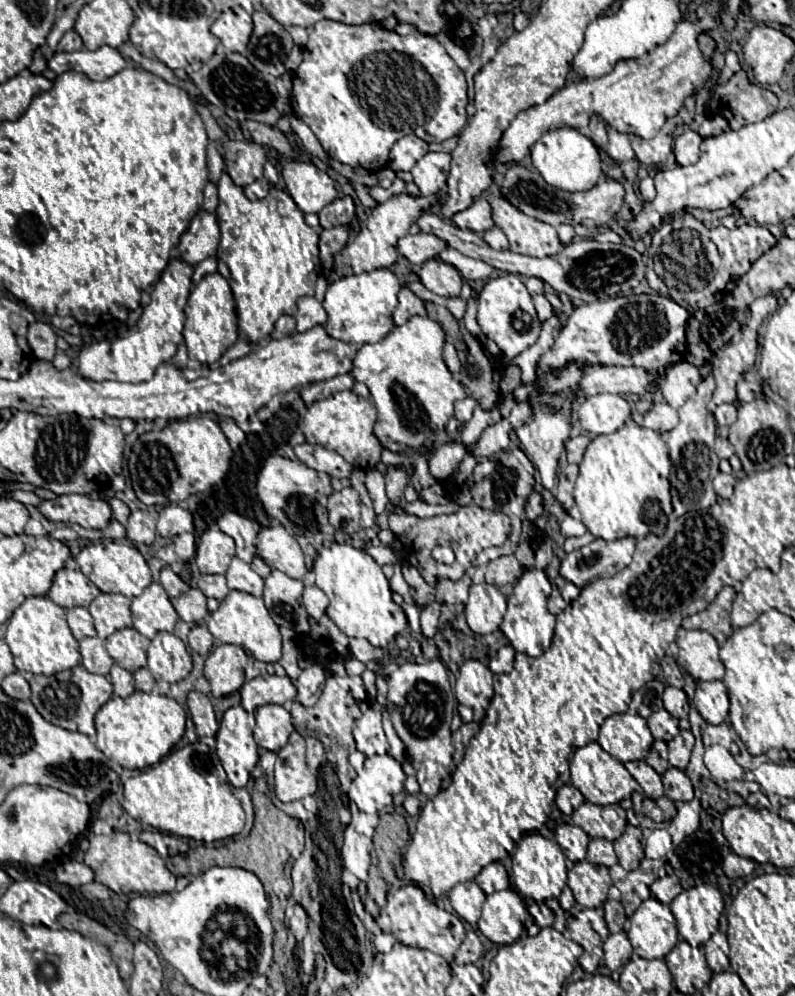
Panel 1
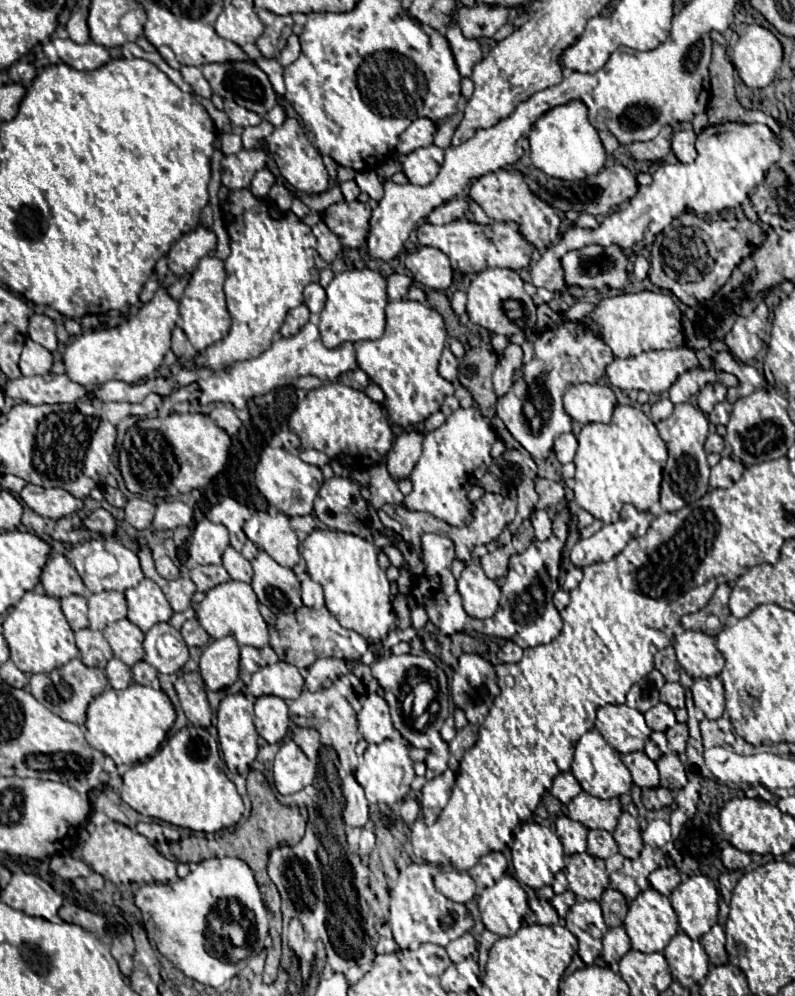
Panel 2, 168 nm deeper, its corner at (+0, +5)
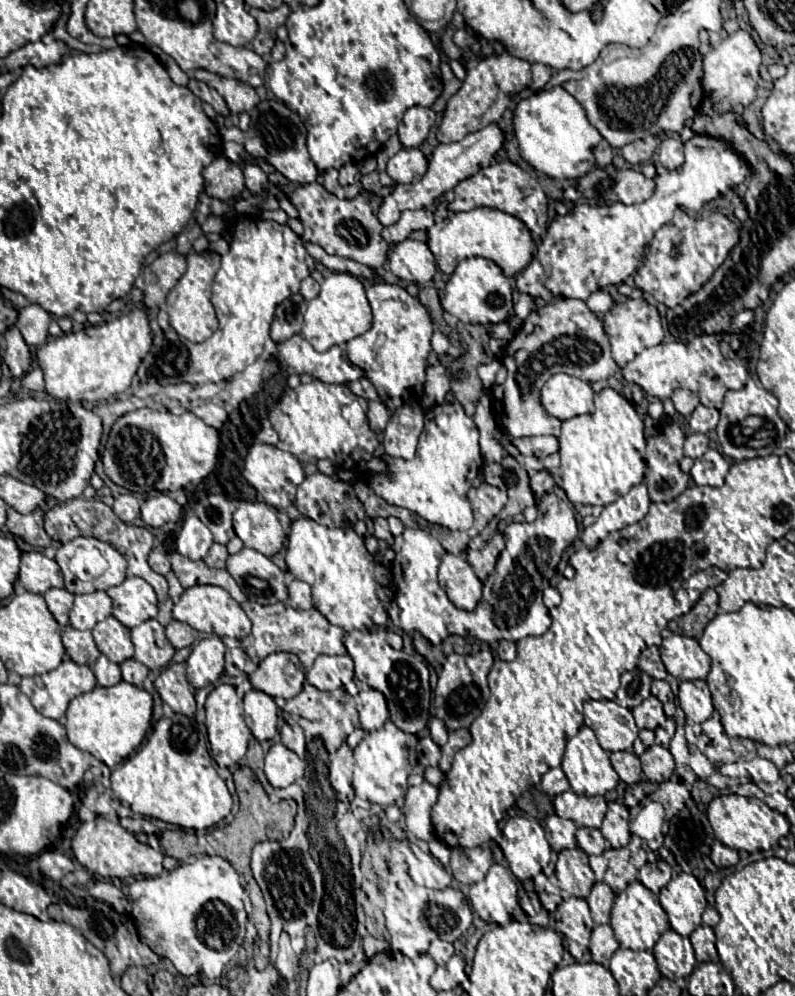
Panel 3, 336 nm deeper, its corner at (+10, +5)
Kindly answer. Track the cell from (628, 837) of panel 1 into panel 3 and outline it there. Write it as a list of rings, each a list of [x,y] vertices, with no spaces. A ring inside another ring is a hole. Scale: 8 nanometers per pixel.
[[[608,802],[608,812],[600,826],[602,836],[612,844],[612,848],[622,848],[630,842],[630,822],[628,808],[618,802]]]

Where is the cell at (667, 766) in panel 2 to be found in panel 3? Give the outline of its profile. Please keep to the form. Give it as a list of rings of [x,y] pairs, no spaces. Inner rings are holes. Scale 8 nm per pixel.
[[[652,744],[650,748],[646,748],[646,752],[640,756],[640,762],[642,762],[642,772],[654,784],[666,782],[674,772],[672,754],[668,748],[660,744]]]

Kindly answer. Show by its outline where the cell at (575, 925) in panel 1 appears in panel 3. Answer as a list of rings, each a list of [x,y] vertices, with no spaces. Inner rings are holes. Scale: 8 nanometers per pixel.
[[[568,898],[564,900],[556,912],[556,930],[566,938],[570,954],[582,962],[582,956],[588,950],[588,940],[590,932],[594,928],[594,922],[590,918],[590,910],[584,898]]]

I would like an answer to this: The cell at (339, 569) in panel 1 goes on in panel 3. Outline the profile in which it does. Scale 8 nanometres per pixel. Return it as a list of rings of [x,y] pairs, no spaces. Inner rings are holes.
[[[298,518],[290,526],[286,546],[288,572],[312,586],[314,606],[346,632],[372,630],[372,612],[378,606],[374,580],[374,554],[364,546],[364,540],[352,528],[326,528],[310,518]]]

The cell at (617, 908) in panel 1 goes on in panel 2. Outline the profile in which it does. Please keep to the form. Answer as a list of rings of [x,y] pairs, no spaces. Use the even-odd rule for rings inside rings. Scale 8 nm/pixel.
[[[608,888],[608,890],[602,894],[600,906],[602,906],[604,920],[606,920],[606,924],[608,924],[610,928],[612,928],[612,926],[622,926],[624,916],[626,916],[626,912],[628,912],[628,902],[626,902],[626,898],[624,898],[618,890]]]

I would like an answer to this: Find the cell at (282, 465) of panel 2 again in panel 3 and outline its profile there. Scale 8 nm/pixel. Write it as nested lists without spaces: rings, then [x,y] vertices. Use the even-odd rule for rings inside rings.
[[[262,442],[252,444],[252,448],[246,456],[246,464],[244,464],[242,474],[260,492],[264,502],[274,506],[276,510],[286,510],[294,502],[296,488],[304,480],[304,470],[300,466],[300,462],[294,456],[290,456],[290,452],[280,450],[272,444],[262,444]]]

